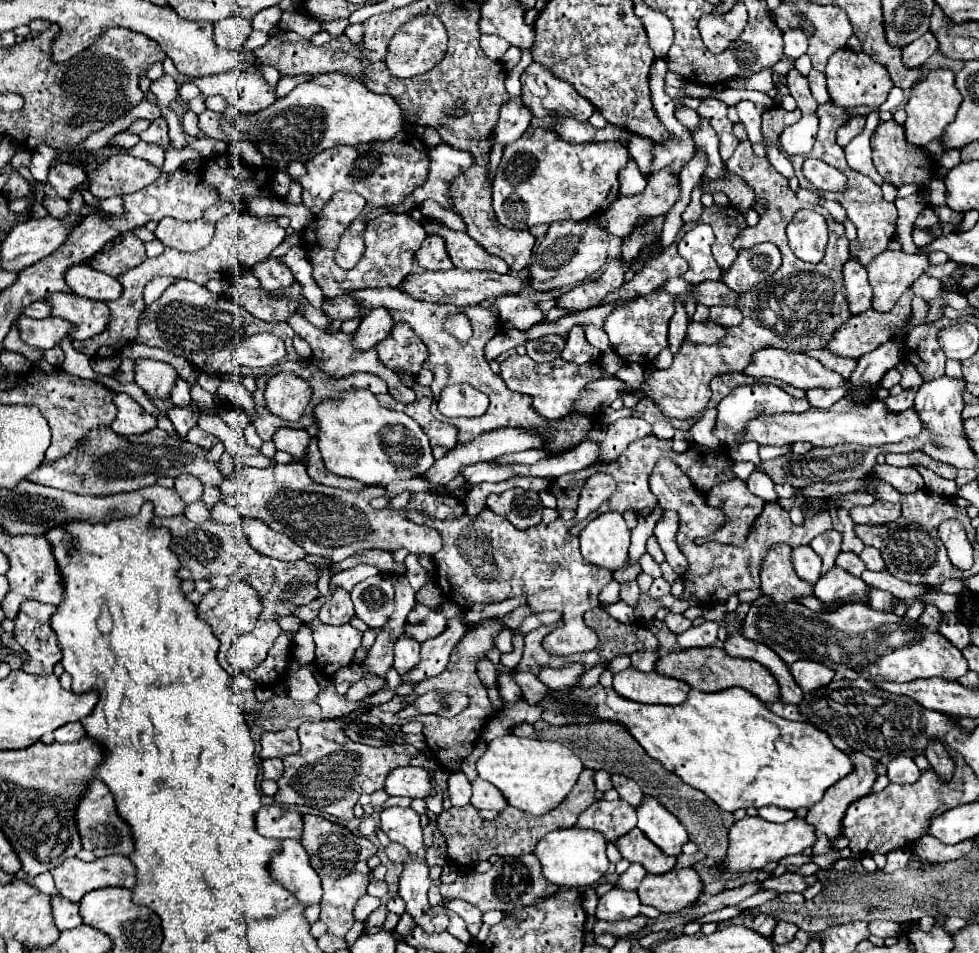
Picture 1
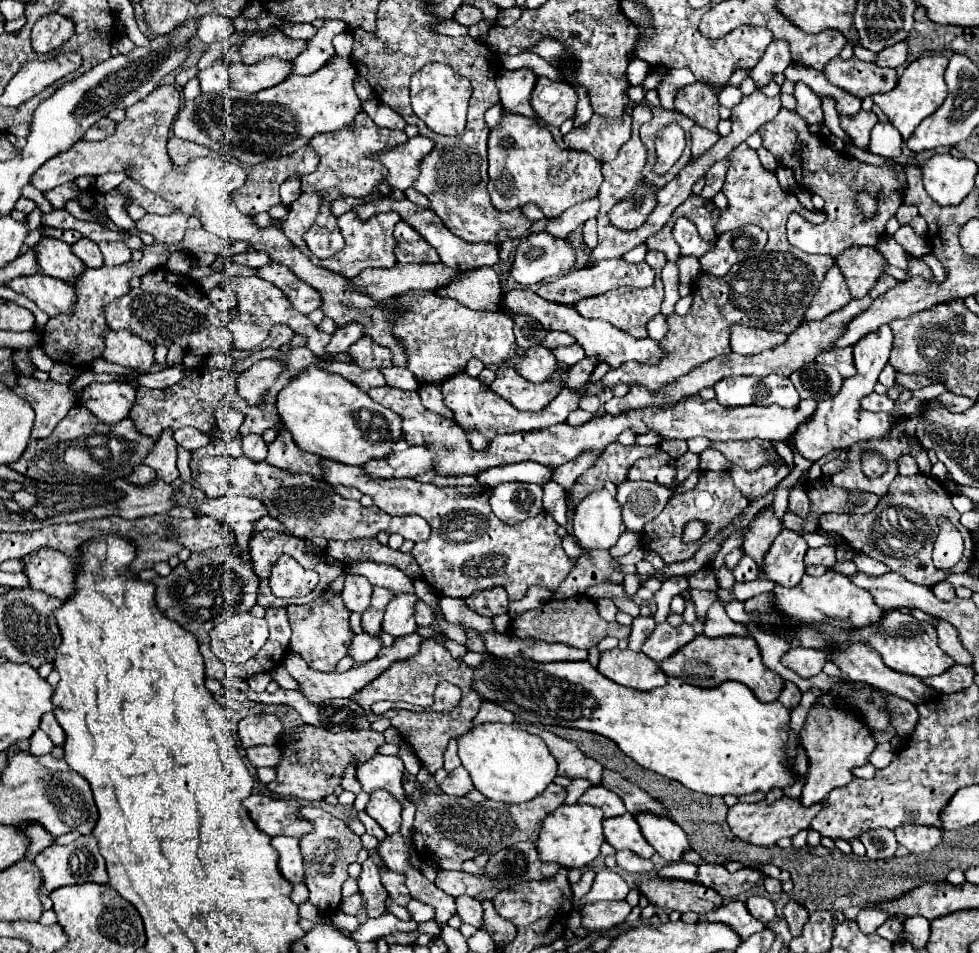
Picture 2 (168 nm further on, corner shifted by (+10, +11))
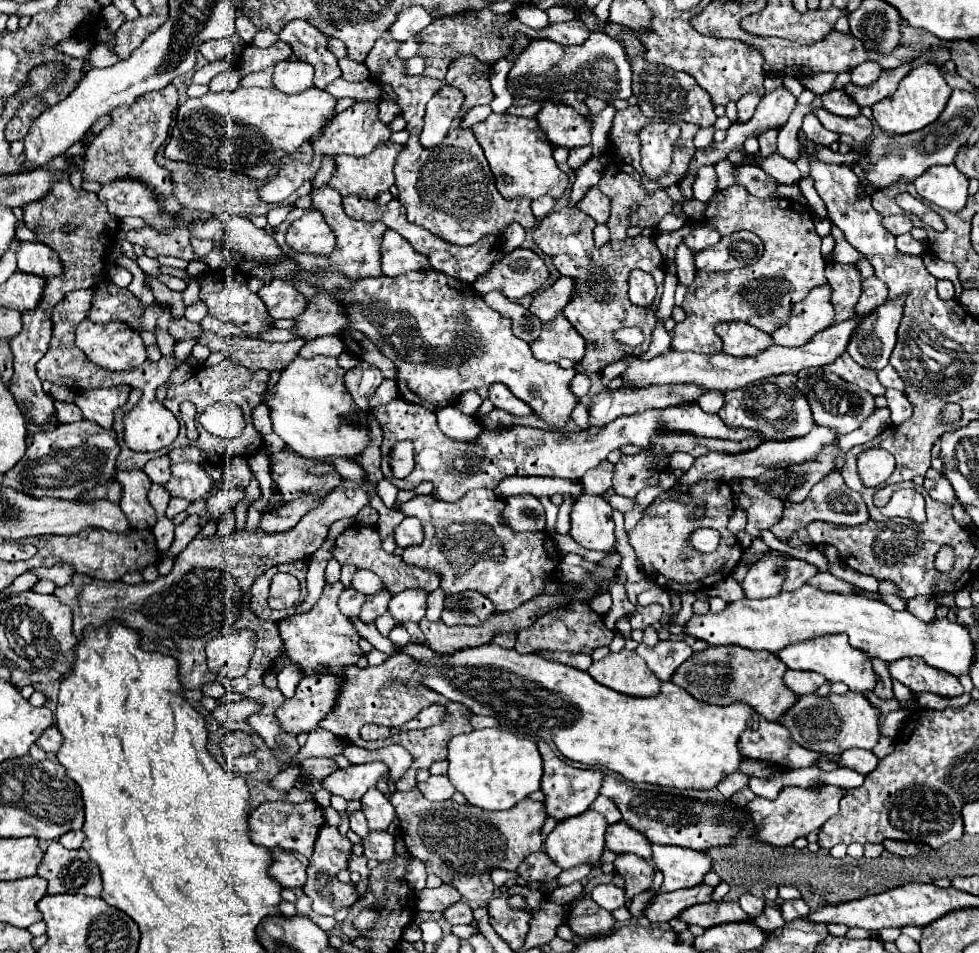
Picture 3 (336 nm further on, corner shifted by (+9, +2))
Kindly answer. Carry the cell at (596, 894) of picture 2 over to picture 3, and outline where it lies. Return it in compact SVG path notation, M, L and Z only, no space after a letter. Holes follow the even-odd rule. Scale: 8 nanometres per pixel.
M596 885L590 893L590 897L606 911L614 911L622 905L626 905L626 899L624 899L624 891L616 885Z

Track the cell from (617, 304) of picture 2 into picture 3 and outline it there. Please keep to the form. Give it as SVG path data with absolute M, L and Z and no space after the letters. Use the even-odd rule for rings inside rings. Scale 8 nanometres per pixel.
M563 208L554 211L534 227L532 239L536 247L546 253L560 275L574 279L574 297L566 303L564 315L574 325L574 329L586 341L586 353L580 361L582 369L590 373L602 373L604 367L616 363L620 357L628 355L628 347L620 345L612 339L612 333L622 327L638 327L642 329L646 341L636 347L638 355L644 353L652 341L652 331L658 323L656 309L662 297L662 281L664 281L664 259L652 237L638 235L628 241L608 241L604 247L596 247L593 229L596 223L578 208ZM640 269L654 277L658 293L650 307L632 305L628 299L628 275L630 271Z

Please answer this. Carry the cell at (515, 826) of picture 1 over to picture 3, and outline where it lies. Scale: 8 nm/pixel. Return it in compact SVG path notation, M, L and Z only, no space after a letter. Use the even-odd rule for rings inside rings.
M412 789L408 793L396 791L390 803L400 819L400 833L408 853L426 865L426 873L434 873L444 883L454 885L464 899L490 901L494 893L490 873L494 869L516 871L530 853L542 847L540 829L546 813L540 801L524 799L508 811L484 811L478 807L460 807L452 799L430 803L420 797L418 789Z

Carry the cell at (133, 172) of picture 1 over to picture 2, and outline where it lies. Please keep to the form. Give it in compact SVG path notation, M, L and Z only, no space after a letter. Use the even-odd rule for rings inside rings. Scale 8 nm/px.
M42 224L37 229L29 233L29 236L27 236L21 248L21 254L24 254L39 242L39 240L43 237L42 232L44 228L45 226Z

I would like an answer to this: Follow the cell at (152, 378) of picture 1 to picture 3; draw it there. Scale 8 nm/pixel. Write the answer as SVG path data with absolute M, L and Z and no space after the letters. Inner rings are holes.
M88 319L80 321L76 327L76 345L84 351L84 355L92 363L104 369L110 369L110 371L128 371L128 369L140 367L146 361L146 347L140 335L134 329L130 329L126 323L120 323L120 321L112 321L106 325L92 323Z

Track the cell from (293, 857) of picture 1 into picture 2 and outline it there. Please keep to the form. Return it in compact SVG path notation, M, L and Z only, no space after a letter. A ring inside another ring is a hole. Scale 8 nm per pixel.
M291 836L271 838L271 846L279 852L279 870L291 884L303 882L303 858L299 852L299 840Z

